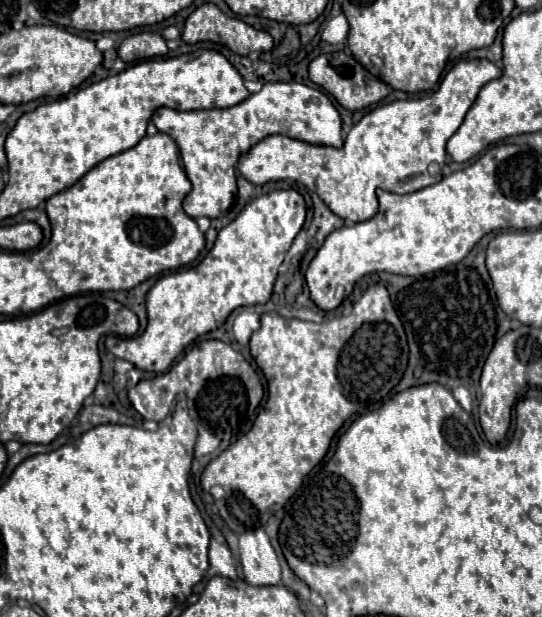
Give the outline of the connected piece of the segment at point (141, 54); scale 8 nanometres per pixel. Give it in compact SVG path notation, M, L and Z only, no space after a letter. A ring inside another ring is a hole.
M143 31L132 34L118 47L118 57L128 66L141 62L142 59L162 57L168 53L166 41L158 33Z

